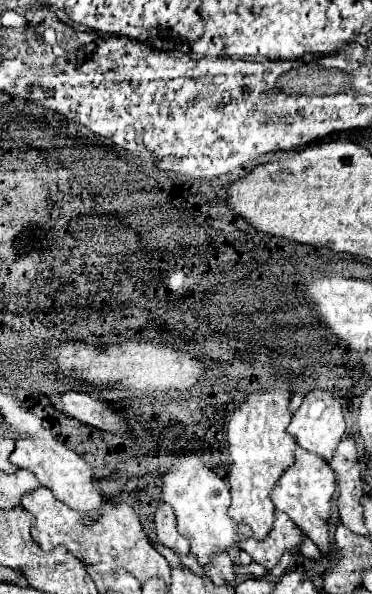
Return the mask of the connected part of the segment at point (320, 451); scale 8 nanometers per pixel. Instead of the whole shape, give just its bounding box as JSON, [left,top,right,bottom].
[288,390,346,462]

